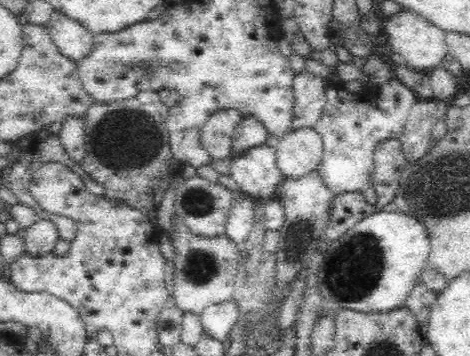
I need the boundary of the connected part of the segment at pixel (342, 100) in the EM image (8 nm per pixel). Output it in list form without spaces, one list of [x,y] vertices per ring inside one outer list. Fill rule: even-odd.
[[[397,78],[385,82],[385,108],[379,106],[379,88],[353,90],[350,85],[331,83],[329,79],[322,82],[324,105],[320,117],[312,126],[319,135],[322,155],[316,170],[327,186],[340,193],[348,190],[363,190],[367,199],[372,201],[374,193],[367,191],[369,174],[372,168],[372,150],[375,143],[386,138],[398,138],[402,133],[404,122],[411,114],[411,108],[420,97]]]

